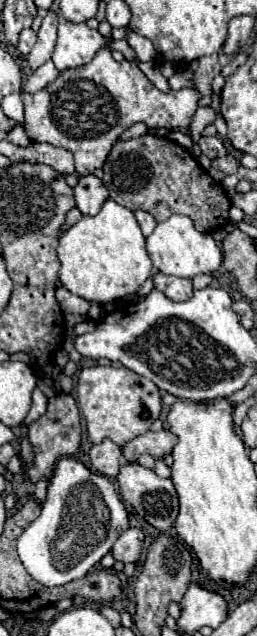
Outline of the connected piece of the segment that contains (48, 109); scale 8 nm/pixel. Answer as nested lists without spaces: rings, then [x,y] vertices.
[[[100,49],[90,63],[60,71],[50,83],[50,91],[44,87],[36,93],[22,93],[26,115],[24,129],[30,141],[72,151],[76,173],[90,175],[104,165],[118,137],[138,121],[144,121],[150,129],[164,127],[186,131],[198,109],[200,97],[196,89],[162,93],[146,79],[136,63],[126,59],[118,63],[112,59],[110,49]]]

